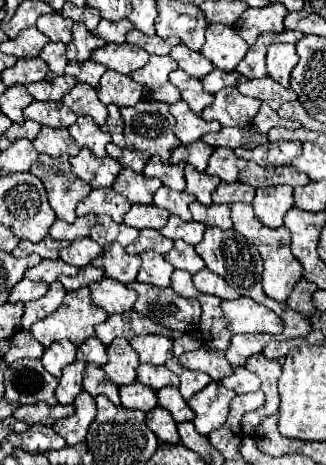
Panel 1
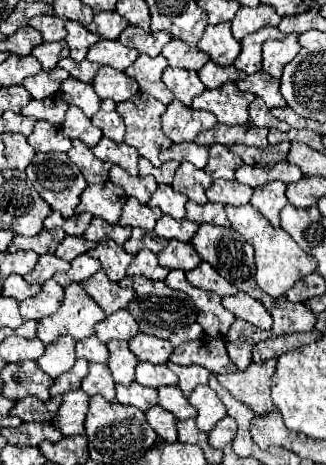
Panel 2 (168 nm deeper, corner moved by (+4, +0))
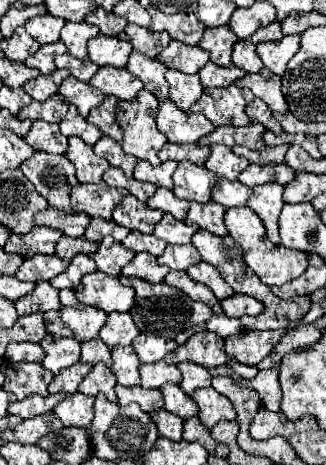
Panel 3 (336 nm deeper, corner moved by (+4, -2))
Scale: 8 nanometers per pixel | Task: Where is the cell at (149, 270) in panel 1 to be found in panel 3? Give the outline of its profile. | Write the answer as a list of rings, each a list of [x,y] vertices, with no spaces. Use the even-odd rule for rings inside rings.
[[[136,254],[134,260],[130,264],[126,264],[126,268],[122,268],[124,276],[136,276],[136,278],[142,278],[148,282],[162,282],[168,272],[170,272],[170,268],[160,266],[156,262],[156,258],[150,254]]]

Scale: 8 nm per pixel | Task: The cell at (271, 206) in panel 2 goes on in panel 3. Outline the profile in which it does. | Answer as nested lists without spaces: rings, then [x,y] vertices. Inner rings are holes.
[[[270,182],[270,184],[256,186],[252,196],[248,198],[248,206],[260,216],[260,220],[266,226],[266,234],[268,234],[268,238],[274,244],[280,242],[280,236],[278,236],[278,216],[280,216],[280,210],[284,206],[282,192],[284,192],[282,184]]]

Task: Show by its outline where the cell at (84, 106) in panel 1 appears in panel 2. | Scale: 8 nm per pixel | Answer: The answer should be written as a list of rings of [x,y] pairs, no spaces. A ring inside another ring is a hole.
[[[66,78],[66,82],[62,82],[58,94],[68,104],[78,106],[88,118],[92,118],[96,114],[96,110],[100,110],[100,98],[94,92],[92,84],[84,84],[76,78]]]

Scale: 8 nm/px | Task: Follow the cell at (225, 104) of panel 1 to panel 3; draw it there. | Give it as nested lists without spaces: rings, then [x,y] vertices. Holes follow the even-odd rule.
[[[230,84],[226,88],[206,88],[202,98],[190,106],[190,112],[200,112],[212,120],[214,126],[246,126],[250,118],[244,108],[254,100],[250,90]]]

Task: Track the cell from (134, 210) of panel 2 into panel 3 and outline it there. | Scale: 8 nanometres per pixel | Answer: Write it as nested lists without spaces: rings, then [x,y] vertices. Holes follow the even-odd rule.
[[[132,194],[114,208],[114,222],[120,226],[126,226],[128,230],[136,230],[142,234],[152,234],[154,226],[160,222],[163,212],[161,210],[152,210],[140,200],[136,200]]]

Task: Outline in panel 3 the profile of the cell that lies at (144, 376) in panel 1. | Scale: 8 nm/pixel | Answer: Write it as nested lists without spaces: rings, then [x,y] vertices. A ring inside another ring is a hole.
[[[164,360],[154,364],[142,364],[140,376],[142,376],[142,388],[162,388],[168,382],[170,384],[182,382],[182,374],[178,372],[178,368],[172,364],[166,364]]]

